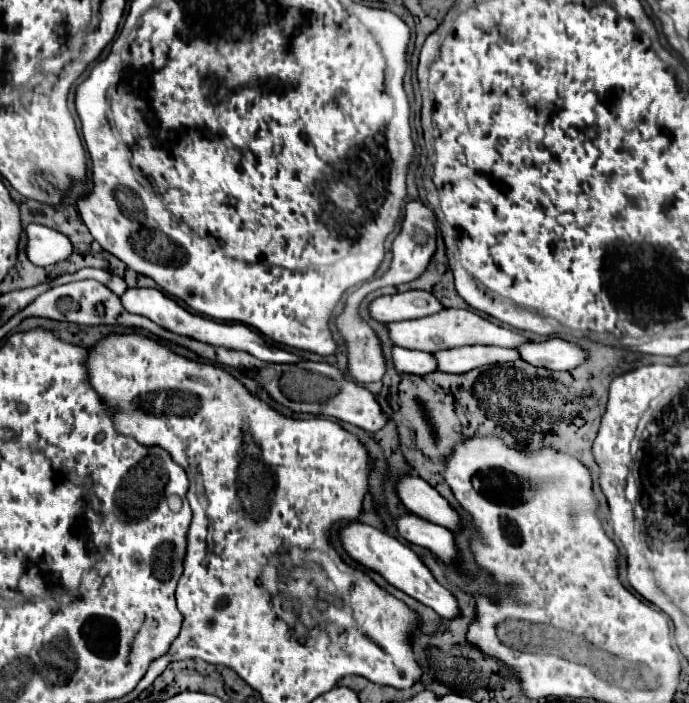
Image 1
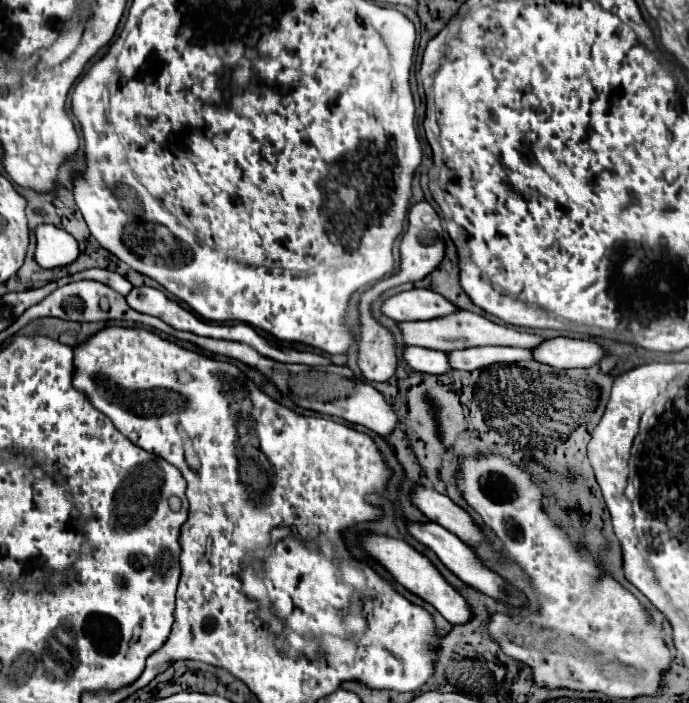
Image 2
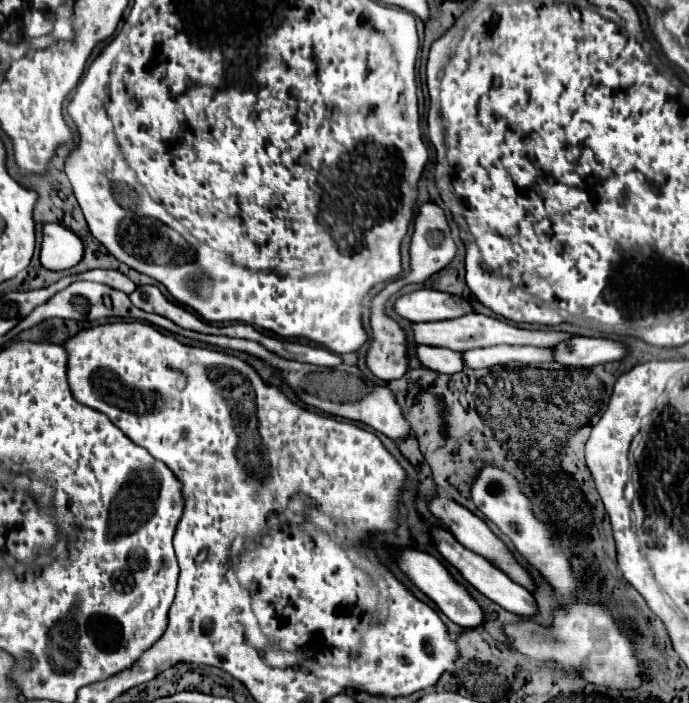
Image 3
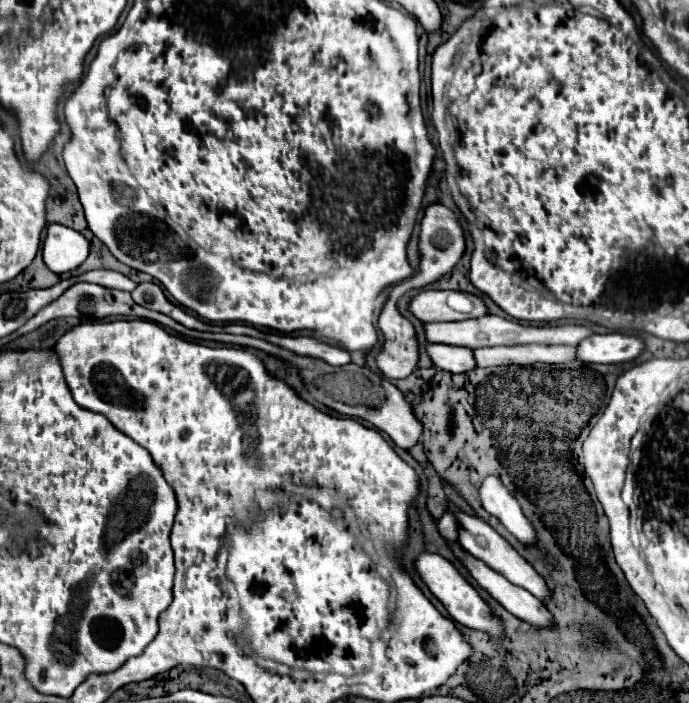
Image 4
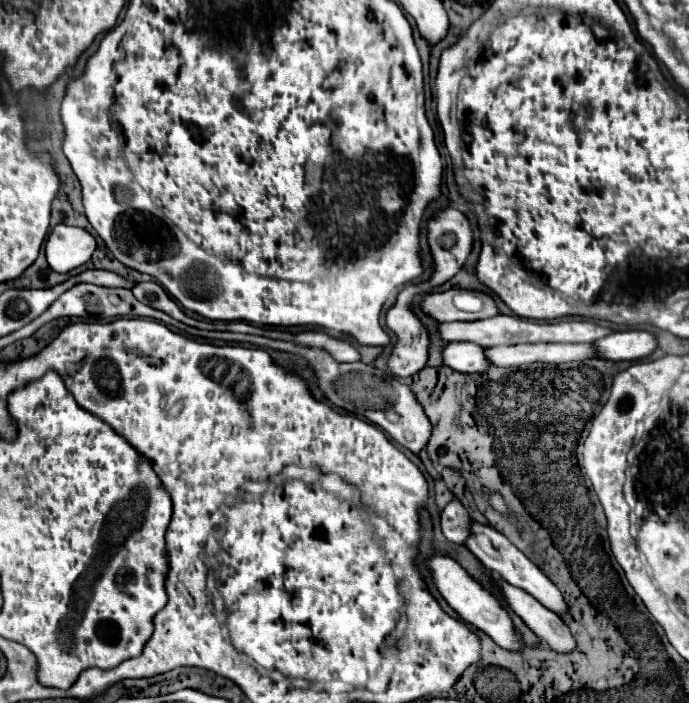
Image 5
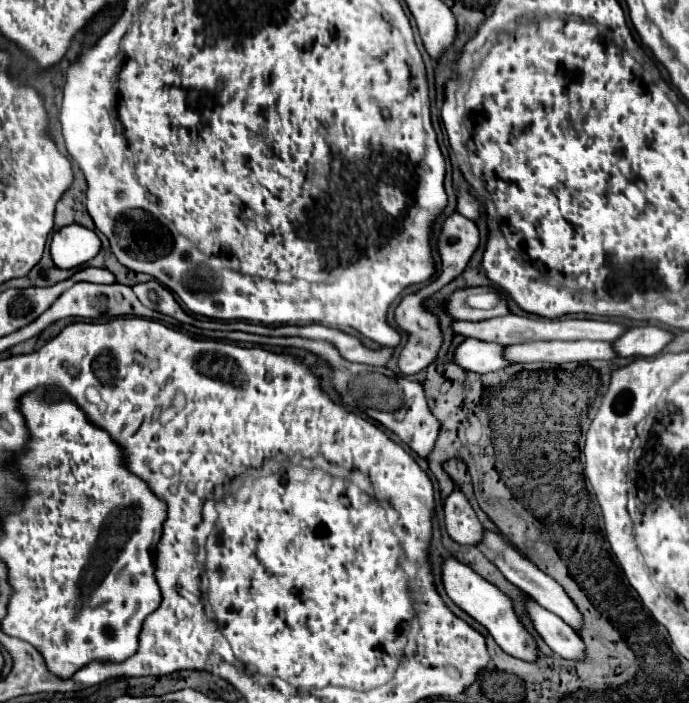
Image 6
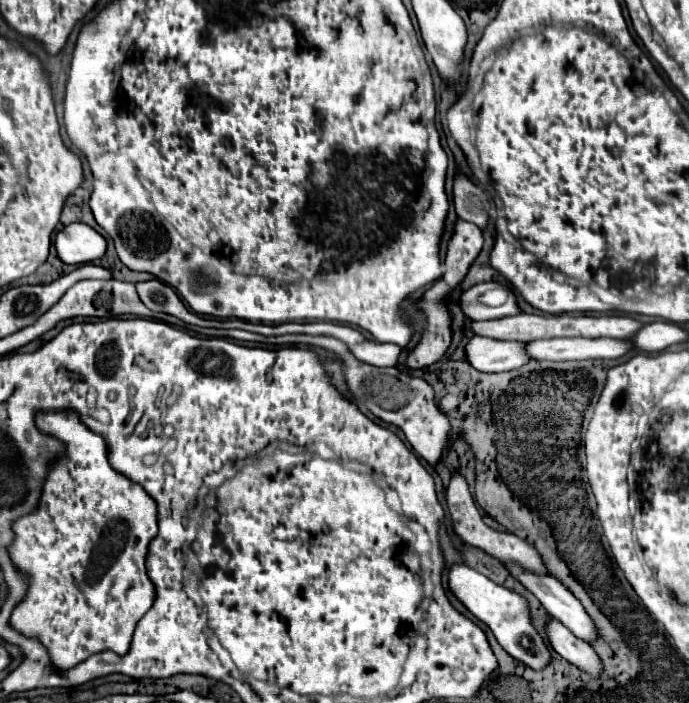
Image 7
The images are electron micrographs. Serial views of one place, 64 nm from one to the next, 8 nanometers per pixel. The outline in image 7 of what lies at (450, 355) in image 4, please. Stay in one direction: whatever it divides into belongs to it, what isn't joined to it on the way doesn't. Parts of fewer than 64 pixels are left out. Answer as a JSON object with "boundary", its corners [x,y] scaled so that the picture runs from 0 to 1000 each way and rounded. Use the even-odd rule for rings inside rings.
{"boundary":[[[685,478],[673,492],[673,504],[676,515],[694,529],[734,529],[766,515],[758,486],[726,486],[700,478]]]}

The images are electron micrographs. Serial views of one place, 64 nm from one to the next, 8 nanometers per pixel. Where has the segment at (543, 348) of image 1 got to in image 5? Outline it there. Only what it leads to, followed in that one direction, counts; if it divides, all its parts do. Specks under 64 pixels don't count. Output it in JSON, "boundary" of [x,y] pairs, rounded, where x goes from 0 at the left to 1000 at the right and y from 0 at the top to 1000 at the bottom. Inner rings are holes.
{"boundary":[[[909,469],[888,472],[877,478],[877,484],[859,486],[865,501],[871,501],[871,512],[929,512],[938,509],[952,495],[952,481],[935,469]]]}

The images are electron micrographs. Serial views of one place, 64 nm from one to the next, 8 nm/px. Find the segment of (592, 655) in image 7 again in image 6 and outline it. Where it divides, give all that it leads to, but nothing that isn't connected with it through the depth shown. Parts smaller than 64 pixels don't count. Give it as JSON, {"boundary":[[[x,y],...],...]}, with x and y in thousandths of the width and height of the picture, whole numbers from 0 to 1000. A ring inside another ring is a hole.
{"boundary":[[[772,851],[761,853],[761,868],[775,888],[775,896],[801,922],[801,927],[824,939],[842,939],[842,933],[848,933],[848,913],[816,879],[795,871]]]}

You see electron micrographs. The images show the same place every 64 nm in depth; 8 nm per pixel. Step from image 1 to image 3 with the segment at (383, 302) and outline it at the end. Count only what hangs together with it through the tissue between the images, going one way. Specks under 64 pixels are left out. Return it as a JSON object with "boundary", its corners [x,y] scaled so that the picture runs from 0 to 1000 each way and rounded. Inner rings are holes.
{"boundary":[[[612,410],[612,413],[583,418],[572,430],[572,441],[578,450],[595,458],[630,458],[630,455],[639,455],[630,450],[647,450],[642,455],[673,450],[685,444],[685,435],[662,421]]]}

